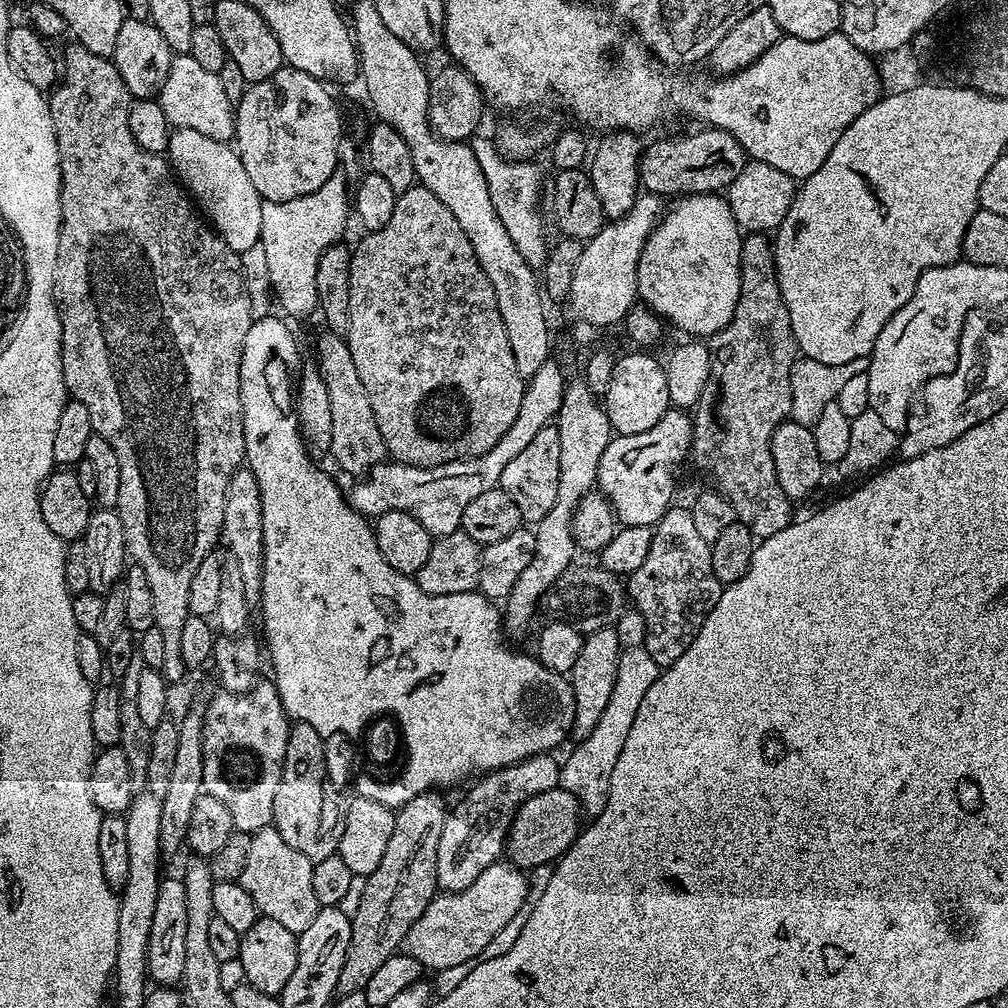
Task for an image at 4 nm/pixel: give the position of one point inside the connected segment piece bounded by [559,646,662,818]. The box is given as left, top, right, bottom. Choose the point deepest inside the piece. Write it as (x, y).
(585, 773)

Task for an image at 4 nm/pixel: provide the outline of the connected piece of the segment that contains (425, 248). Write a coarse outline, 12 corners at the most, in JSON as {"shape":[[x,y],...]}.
{"shape":[[416,182],[348,260],[387,455],[486,454],[526,380],[458,218]]}

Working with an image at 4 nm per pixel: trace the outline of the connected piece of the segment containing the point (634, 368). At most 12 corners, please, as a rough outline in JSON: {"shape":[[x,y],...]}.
{"shape":[[632,350],[602,403],[615,435],[650,430],[670,410],[665,365]]}

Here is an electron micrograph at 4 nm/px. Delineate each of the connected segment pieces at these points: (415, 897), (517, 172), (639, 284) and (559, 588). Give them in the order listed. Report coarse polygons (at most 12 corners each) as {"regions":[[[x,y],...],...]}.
{"regions":[[[436,790],[396,812],[366,877],[339,995],[363,992],[437,896]],[[491,139],[471,146],[518,254],[543,269],[540,172]],[[684,194],[642,246],[636,294],[688,338],[734,318],[727,199]],[[599,566],[567,568],[544,595],[552,620],[585,634],[625,612],[626,584]]]}

